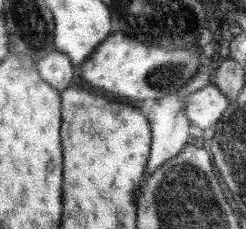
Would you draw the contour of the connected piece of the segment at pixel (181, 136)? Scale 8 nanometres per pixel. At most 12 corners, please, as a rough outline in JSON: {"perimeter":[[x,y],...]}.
{"perimeter":[[214,59],[143,115],[152,141],[149,175],[186,144],[183,100],[210,83]]}

